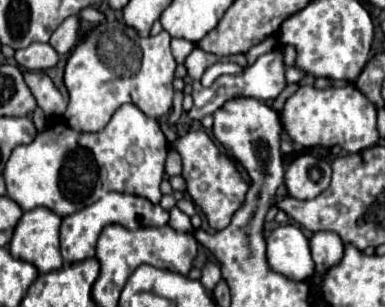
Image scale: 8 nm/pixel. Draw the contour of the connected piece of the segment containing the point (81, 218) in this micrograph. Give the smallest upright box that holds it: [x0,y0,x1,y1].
[61,193,169,263]

